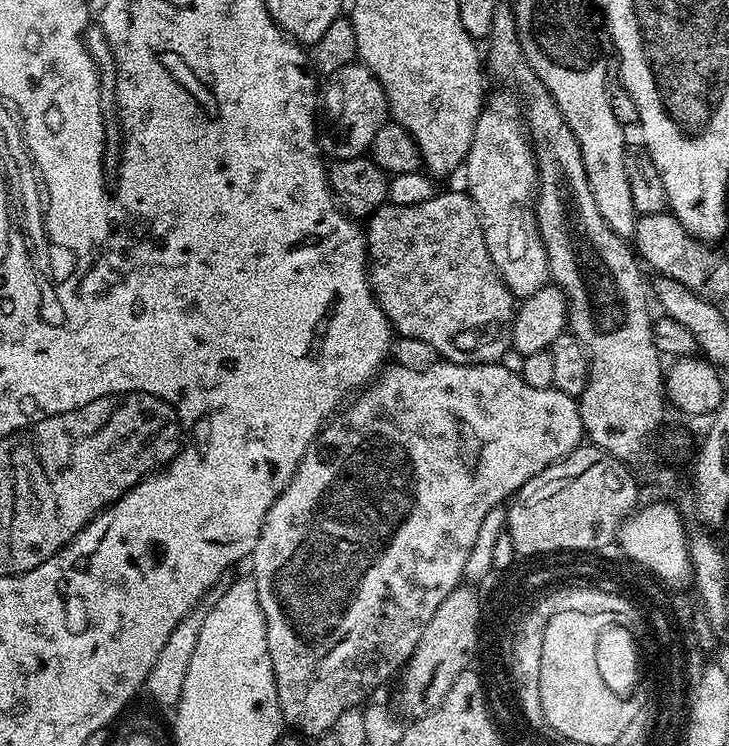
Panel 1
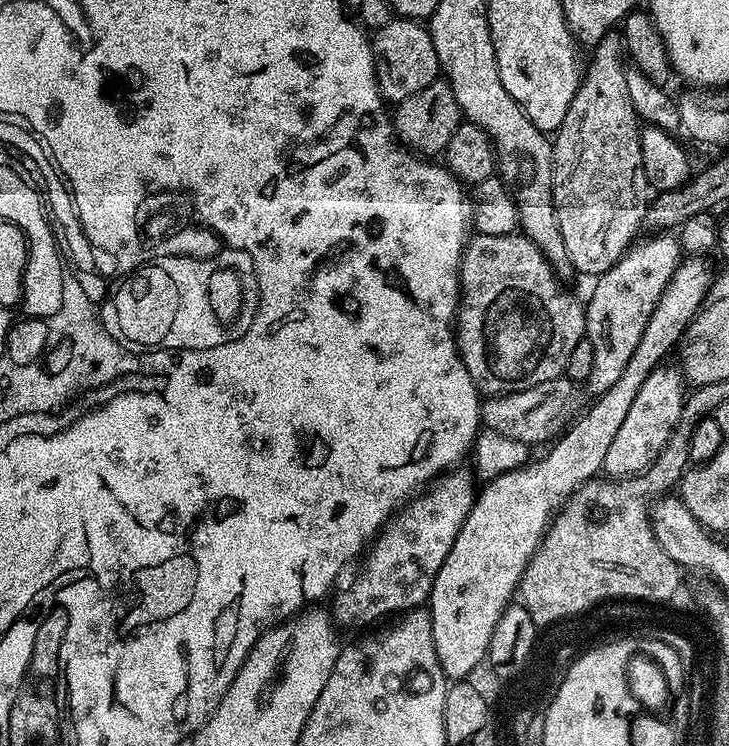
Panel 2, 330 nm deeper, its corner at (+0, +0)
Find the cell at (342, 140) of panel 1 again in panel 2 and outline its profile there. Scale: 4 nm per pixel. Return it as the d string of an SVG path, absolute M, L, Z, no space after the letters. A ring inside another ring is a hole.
M394 18L386 26L375 29L370 43L376 63L376 81L385 101L399 102L410 98L410 94L426 90L426 86L441 75L442 65L434 50L432 36L421 21Z

